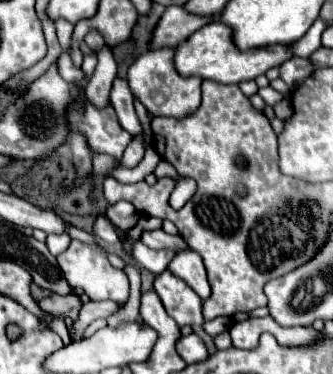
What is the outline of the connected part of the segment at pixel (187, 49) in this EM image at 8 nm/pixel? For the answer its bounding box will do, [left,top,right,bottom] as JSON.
[175,20,293,84]

